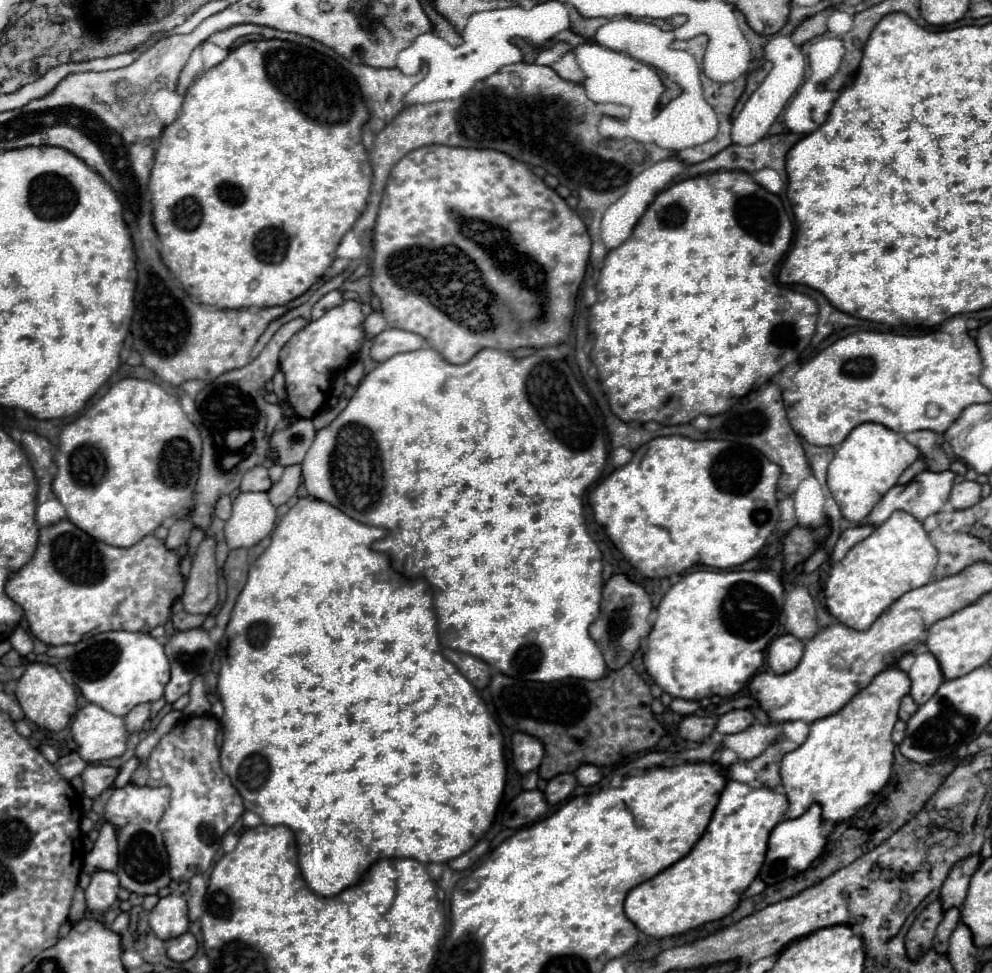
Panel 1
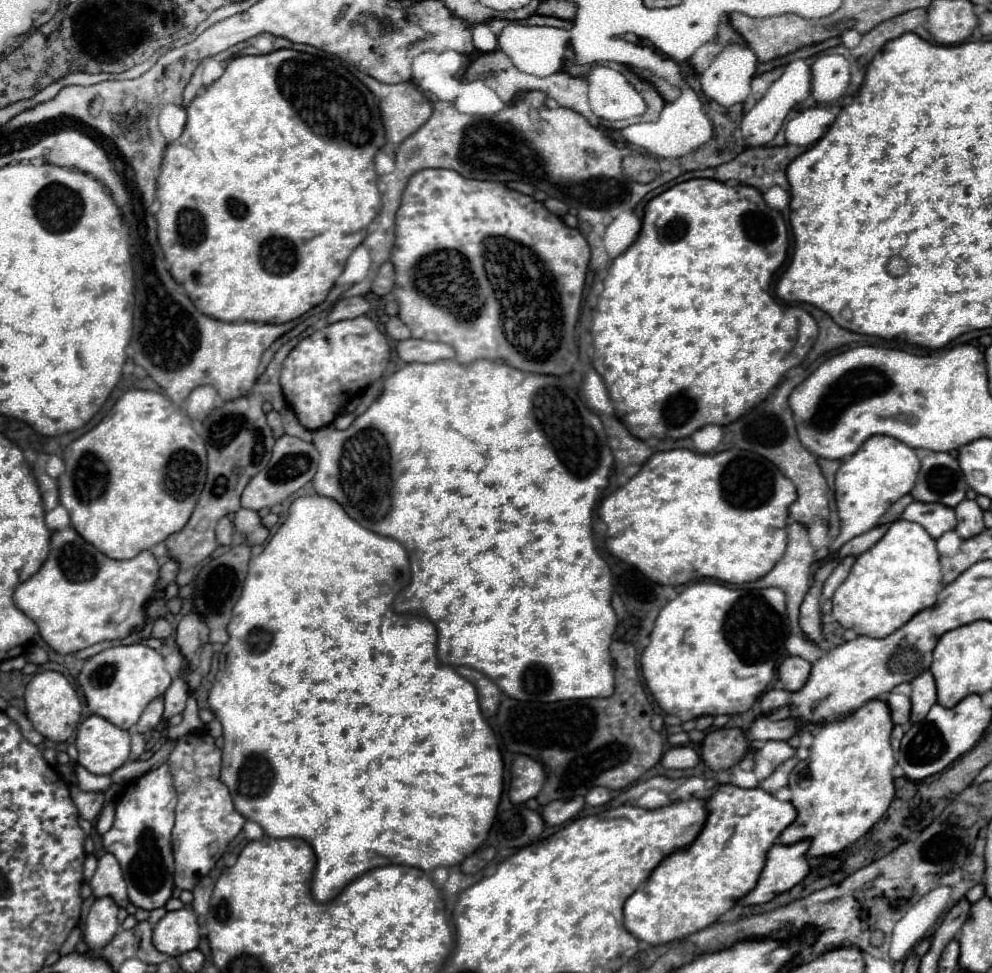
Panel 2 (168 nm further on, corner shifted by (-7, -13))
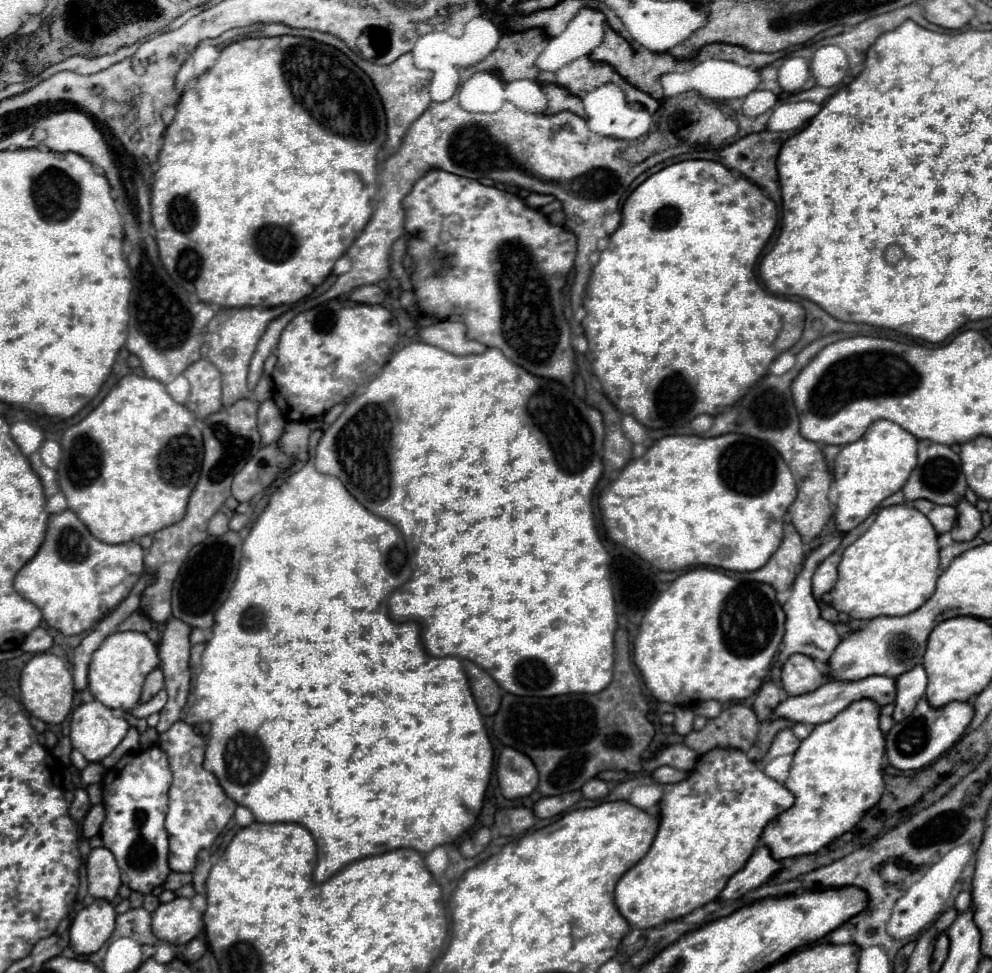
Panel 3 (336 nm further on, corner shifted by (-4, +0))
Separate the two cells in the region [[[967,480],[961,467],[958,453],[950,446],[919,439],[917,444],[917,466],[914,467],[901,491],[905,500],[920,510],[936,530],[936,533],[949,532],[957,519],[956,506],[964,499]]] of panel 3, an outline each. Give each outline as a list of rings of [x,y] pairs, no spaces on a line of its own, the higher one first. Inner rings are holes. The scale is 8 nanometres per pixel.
[[[919,439],[917,444],[917,466],[914,467],[901,491],[905,500],[912,503],[914,500],[930,500],[934,504],[957,506],[964,499],[967,490],[967,480],[961,467],[958,453],[950,446],[937,444],[930,440]]]
[[[925,499],[914,500],[911,504],[930,520],[932,527],[938,534],[949,532],[955,525],[957,519],[955,506],[934,504],[930,500]]]

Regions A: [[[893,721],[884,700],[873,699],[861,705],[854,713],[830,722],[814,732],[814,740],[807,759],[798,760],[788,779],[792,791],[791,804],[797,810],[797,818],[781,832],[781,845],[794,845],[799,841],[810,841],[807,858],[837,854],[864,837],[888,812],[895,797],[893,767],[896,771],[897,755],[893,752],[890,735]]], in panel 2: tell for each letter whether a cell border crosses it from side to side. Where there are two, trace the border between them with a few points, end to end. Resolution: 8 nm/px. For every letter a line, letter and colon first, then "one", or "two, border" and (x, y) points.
A: one

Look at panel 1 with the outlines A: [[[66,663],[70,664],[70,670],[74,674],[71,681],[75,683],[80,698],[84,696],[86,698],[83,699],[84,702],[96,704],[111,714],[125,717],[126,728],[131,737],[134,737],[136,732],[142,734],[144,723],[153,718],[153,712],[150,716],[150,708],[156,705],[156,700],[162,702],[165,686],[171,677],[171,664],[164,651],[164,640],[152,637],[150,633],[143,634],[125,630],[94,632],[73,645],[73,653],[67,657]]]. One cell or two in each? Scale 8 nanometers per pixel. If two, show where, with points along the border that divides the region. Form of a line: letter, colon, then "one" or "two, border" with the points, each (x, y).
A: two, border (152, 705), (149, 702), (138, 703), (124, 716)

